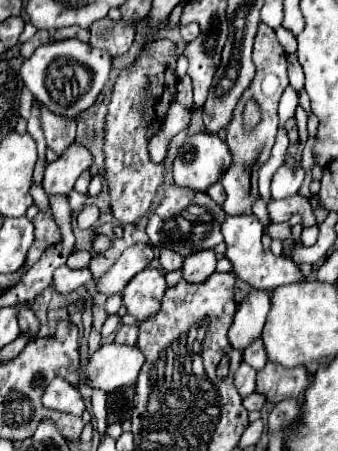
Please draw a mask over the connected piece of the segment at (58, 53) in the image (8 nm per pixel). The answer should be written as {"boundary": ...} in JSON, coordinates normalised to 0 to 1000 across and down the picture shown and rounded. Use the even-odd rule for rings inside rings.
{"boundary":[[[192,86],[192,91],[151,91],[139,100],[121,100],[98,118],[98,126],[68,140],[62,171],[68,171],[74,188],[92,197],[92,206],[133,237],[145,237],[145,246],[157,246],[192,264],[228,264],[246,246],[257,246],[263,237],[281,233],[287,215],[299,211],[299,202],[322,175],[328,149],[334,149],[334,126],[322,122],[322,113],[275,109],[263,95],[246,95],[234,86]],[[222,140],[257,144],[275,162],[275,175],[269,175],[257,206],[234,202],[234,184],[228,184],[222,157],[216,157]]]}

